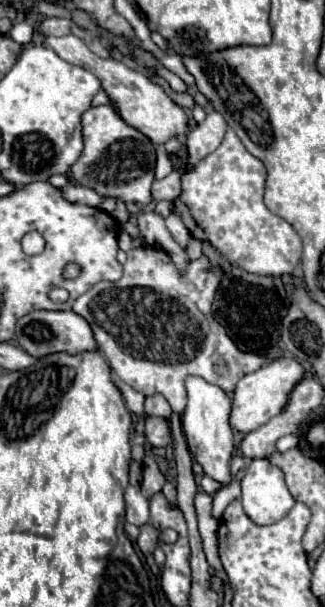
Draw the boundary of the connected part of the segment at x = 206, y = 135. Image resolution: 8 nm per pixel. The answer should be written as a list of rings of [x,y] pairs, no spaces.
[[[215,109],[209,111],[205,121],[199,123],[197,129],[191,129],[187,135],[187,149],[189,149],[187,169],[191,169],[199,159],[203,159],[211,151],[215,151],[219,147],[219,143],[223,141],[225,131],[227,131],[227,123],[225,123],[223,115],[219,115],[219,111],[215,111]]]

